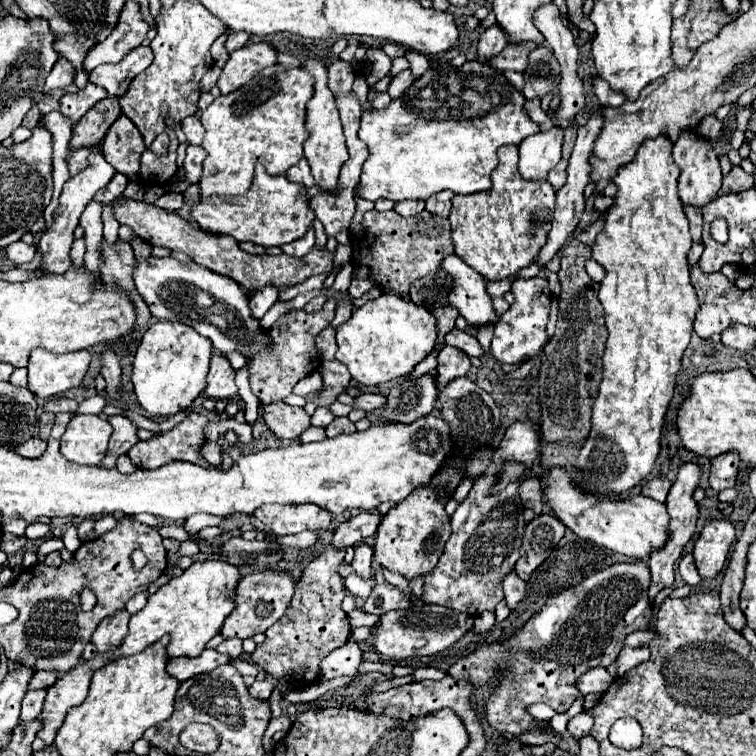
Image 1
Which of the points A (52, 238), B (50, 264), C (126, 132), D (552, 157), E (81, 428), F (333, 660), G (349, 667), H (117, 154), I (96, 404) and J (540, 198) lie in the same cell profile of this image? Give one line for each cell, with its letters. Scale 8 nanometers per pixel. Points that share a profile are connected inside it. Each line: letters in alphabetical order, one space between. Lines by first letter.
A B
C H
D
E
F G
I
J

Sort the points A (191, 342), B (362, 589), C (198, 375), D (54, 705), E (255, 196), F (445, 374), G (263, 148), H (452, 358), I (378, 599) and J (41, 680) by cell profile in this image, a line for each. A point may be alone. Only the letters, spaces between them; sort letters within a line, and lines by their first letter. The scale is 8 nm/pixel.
A C
B
D
E
F H
G
I
J

